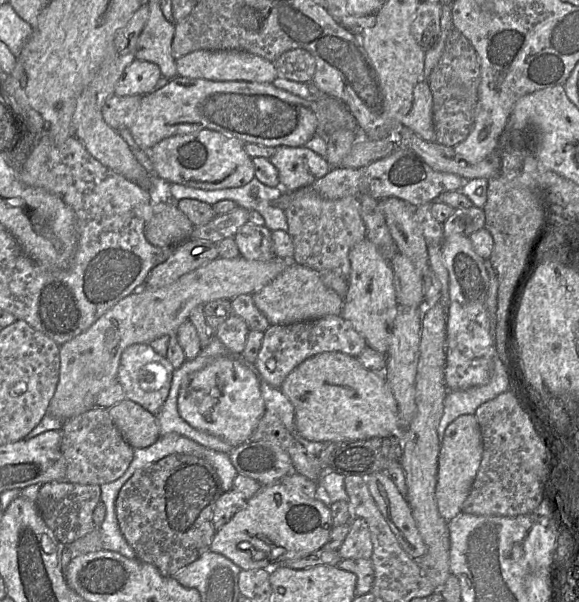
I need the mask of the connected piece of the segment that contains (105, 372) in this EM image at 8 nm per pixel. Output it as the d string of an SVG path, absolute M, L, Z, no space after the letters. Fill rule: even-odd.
M241 256L232 259L218 257L184 274L165 287L158 289L141 288L122 298L86 331L59 347L59 380L46 414L65 421L88 410L98 408L95 406L95 398L100 391L117 381L120 358L128 346L138 343L150 344L160 336L176 334L179 326L189 319L190 312L199 305L216 299L231 300L241 294L254 294L282 273L290 261L280 257L275 257L266 262L247 260Z

